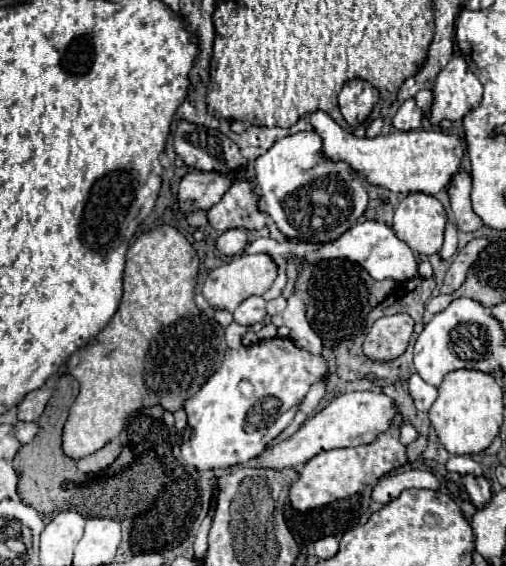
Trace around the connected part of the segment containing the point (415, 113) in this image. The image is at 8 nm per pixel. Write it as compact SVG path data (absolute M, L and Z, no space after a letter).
M408 99L396 113L394 117L394 127L400 129L400 131L414 131L414 129L420 129L422 127L422 121L424 121L424 115L422 115L422 109L416 105L414 99Z

